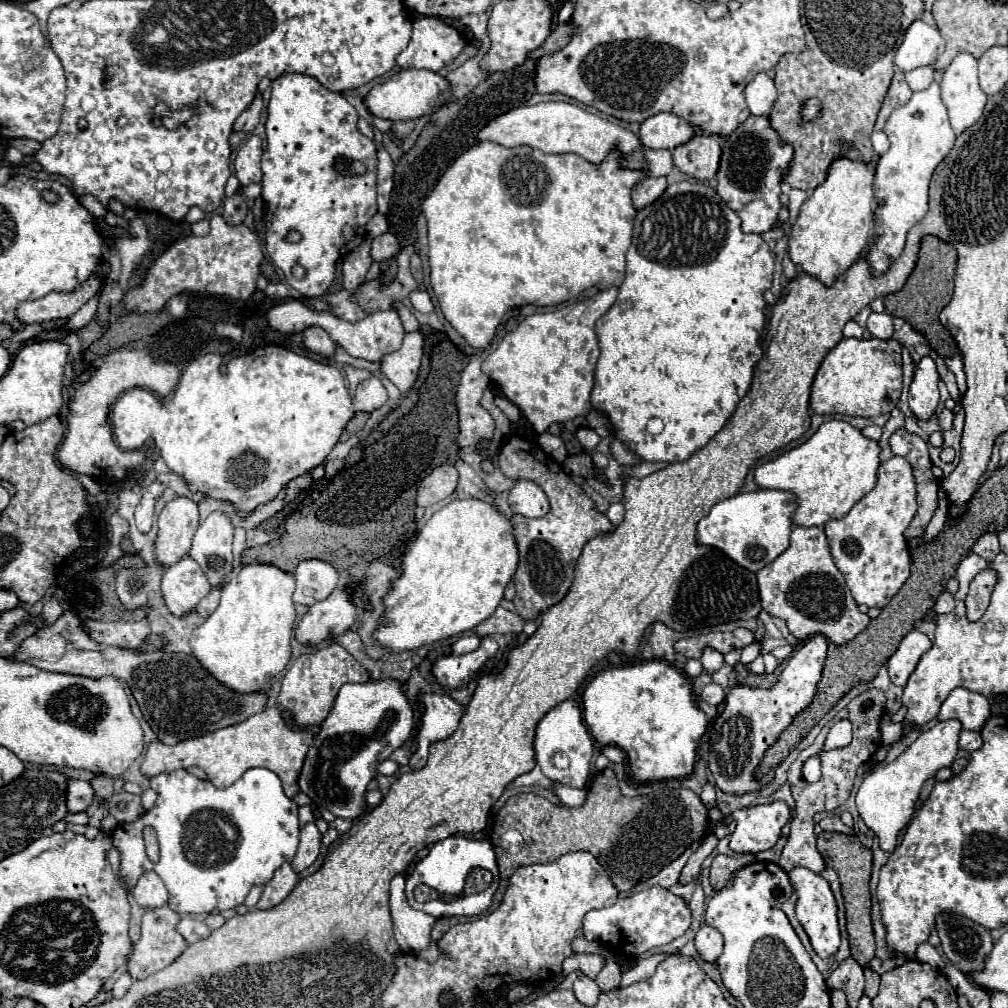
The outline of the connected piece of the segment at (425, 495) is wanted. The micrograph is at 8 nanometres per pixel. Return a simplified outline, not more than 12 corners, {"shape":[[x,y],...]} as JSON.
{"shape":[[455,466],[435,468],[417,490],[417,506],[449,498],[459,482]]}

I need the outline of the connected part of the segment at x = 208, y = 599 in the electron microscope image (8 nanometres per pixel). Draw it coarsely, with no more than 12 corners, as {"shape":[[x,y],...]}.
{"shape":[[219,588],[199,602],[199,616],[207,618],[219,606]]}

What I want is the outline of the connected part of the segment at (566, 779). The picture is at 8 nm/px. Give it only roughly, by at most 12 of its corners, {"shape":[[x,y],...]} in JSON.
{"shape":[[565,700],[535,734],[551,782],[585,788],[593,738],[579,704]]}

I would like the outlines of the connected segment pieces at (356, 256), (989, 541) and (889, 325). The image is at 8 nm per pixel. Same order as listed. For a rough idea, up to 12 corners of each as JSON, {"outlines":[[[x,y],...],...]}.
{"outlines":[[[371,236],[343,260],[343,288],[357,290],[373,264]],[[983,534],[973,552],[993,560],[999,550],[997,534]],[[871,314],[867,330],[873,338],[889,340],[893,336],[893,318]]]}

